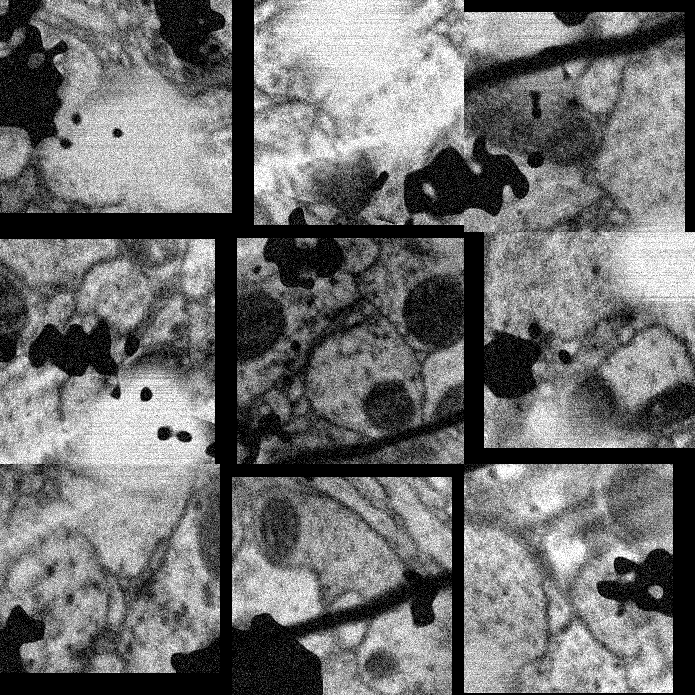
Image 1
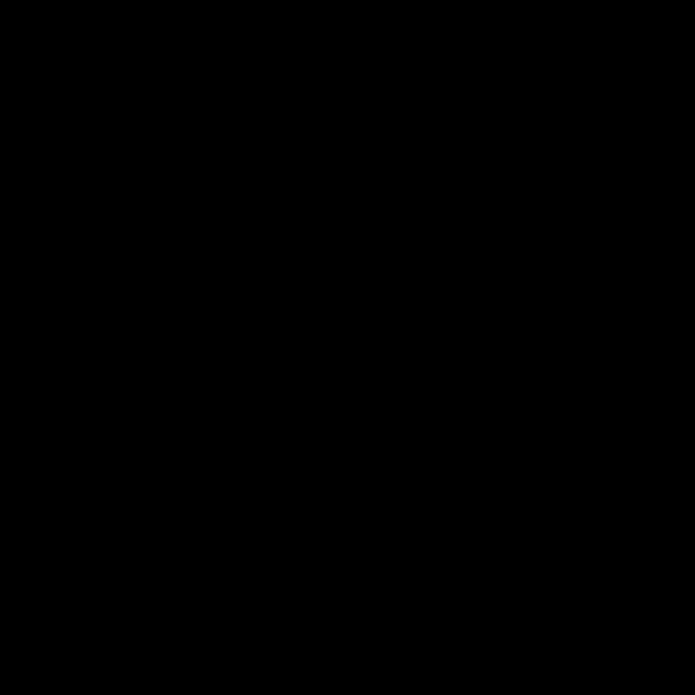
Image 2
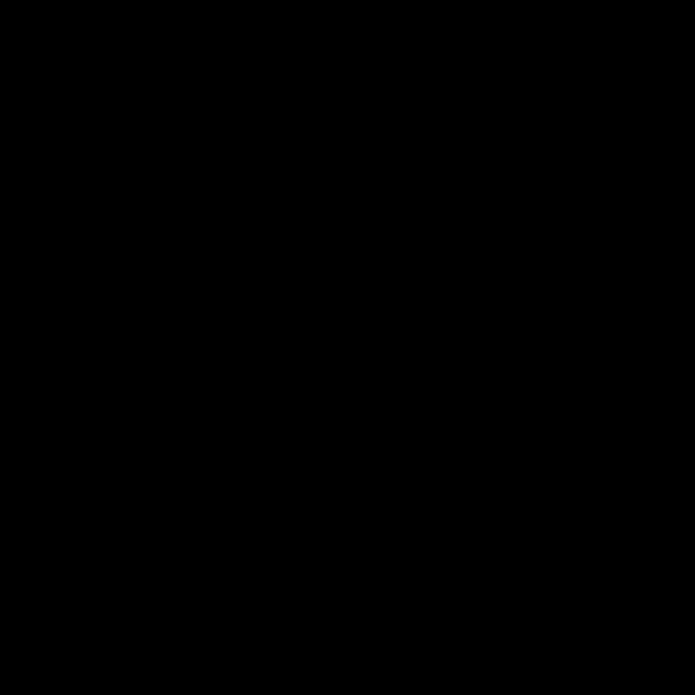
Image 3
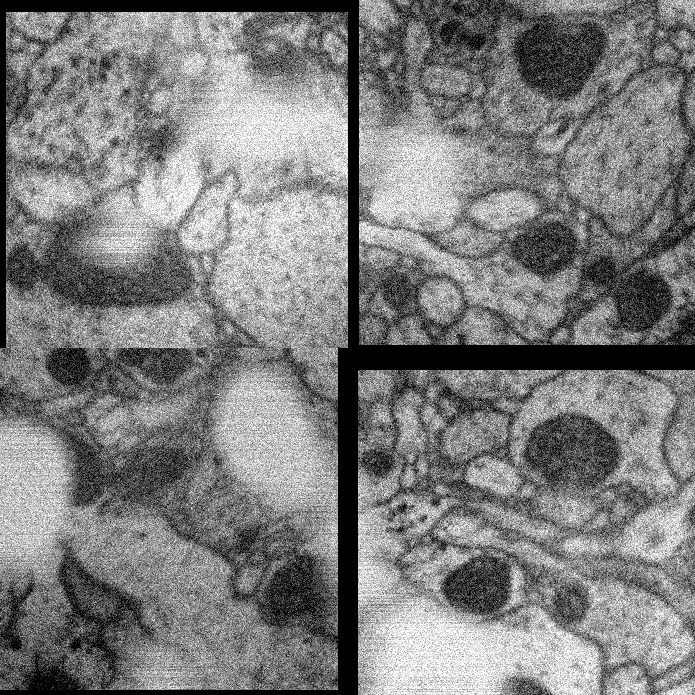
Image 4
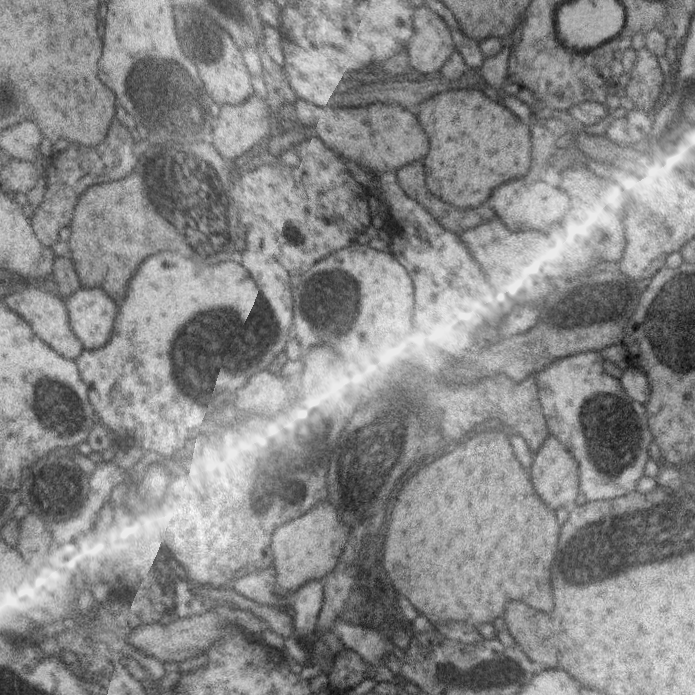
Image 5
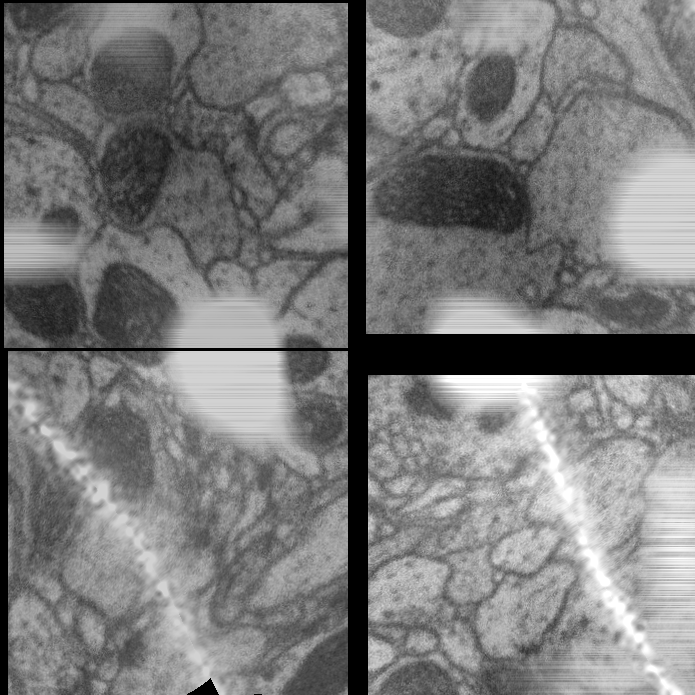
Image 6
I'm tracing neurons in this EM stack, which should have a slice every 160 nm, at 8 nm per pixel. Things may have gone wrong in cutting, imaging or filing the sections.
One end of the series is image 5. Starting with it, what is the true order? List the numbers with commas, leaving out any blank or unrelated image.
5, 6, 1, 4

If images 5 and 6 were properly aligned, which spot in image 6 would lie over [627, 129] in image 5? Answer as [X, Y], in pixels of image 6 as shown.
[417, 510]

